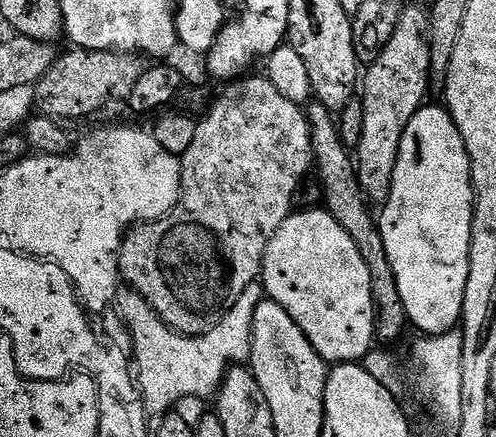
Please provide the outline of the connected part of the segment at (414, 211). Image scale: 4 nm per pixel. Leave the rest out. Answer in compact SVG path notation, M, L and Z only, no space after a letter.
M425 104L414 119L410 119L410 127L406 127L406 135L402 135L390 195L381 209L384 210L378 213L378 224L382 243L386 243L386 255L390 255L390 267L394 267L394 279L398 279L398 295L402 295L411 328L421 329L419 332L424 335L449 333L461 324L464 315L466 283L470 275L474 194L468 152L454 119L443 104Z

